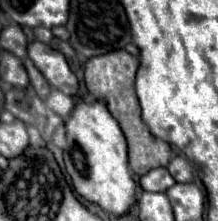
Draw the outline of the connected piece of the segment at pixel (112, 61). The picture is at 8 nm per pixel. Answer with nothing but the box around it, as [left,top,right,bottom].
[84,49,170,175]

